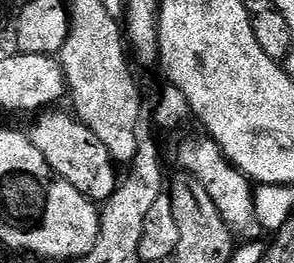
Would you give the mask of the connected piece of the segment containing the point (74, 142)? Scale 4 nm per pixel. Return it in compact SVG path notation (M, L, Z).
M45 111L36 118L33 130L28 130L27 136L35 147L39 147L39 155L47 159L47 163L71 187L75 187L94 203L104 203L112 195L119 185L119 179L115 177L115 168L112 158L103 143L99 143L99 135L91 131L76 116L65 113L53 113L57 111Z

